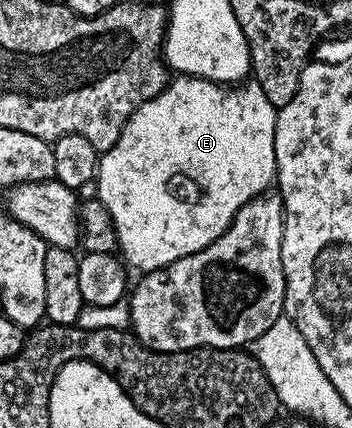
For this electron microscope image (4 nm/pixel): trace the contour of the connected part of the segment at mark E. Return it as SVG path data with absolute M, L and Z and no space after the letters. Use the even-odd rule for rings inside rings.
M176 77L169 82L163 91L159 91L153 99L143 103L124 122L124 128L118 137L118 141L109 151L100 155L100 166L96 169L94 180L94 188L96 187L94 195L108 210L108 216L112 219L112 227L116 230L119 254L129 268L137 267L137 272L140 273L156 271L158 268L170 265L182 257L206 249L214 240L222 237L222 233L226 233L226 229L234 221L234 217L238 213L238 209L242 209L242 205L246 205L250 200L257 199L258 196L265 194L275 184L274 129L276 128L277 110L278 108L274 104L266 101L266 93L262 93L262 89L255 81L245 82L233 89L228 85L212 83L209 79Z

